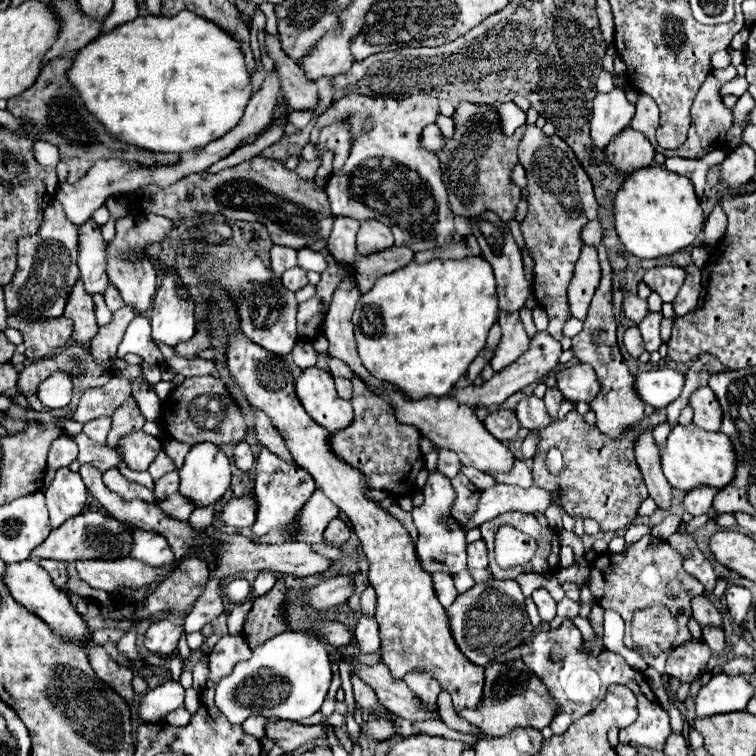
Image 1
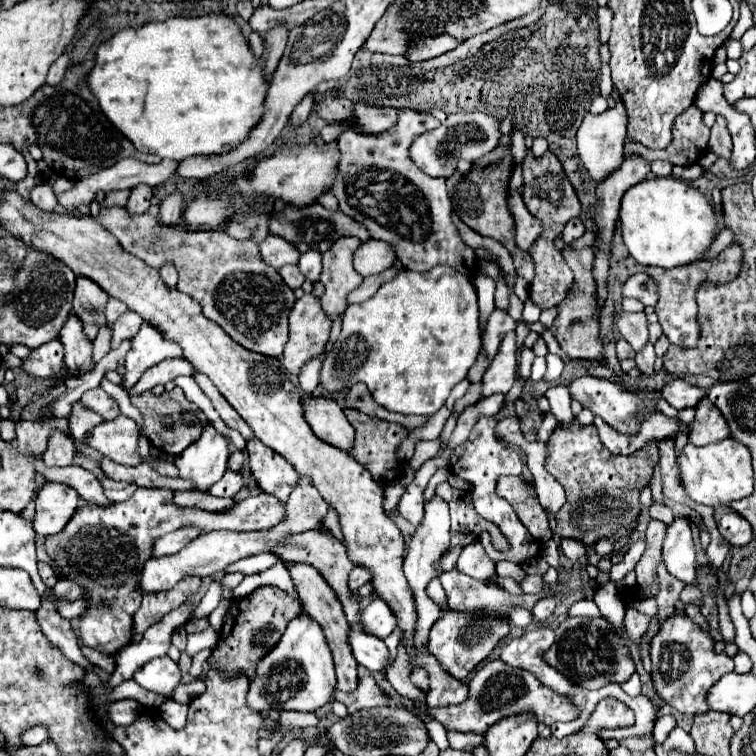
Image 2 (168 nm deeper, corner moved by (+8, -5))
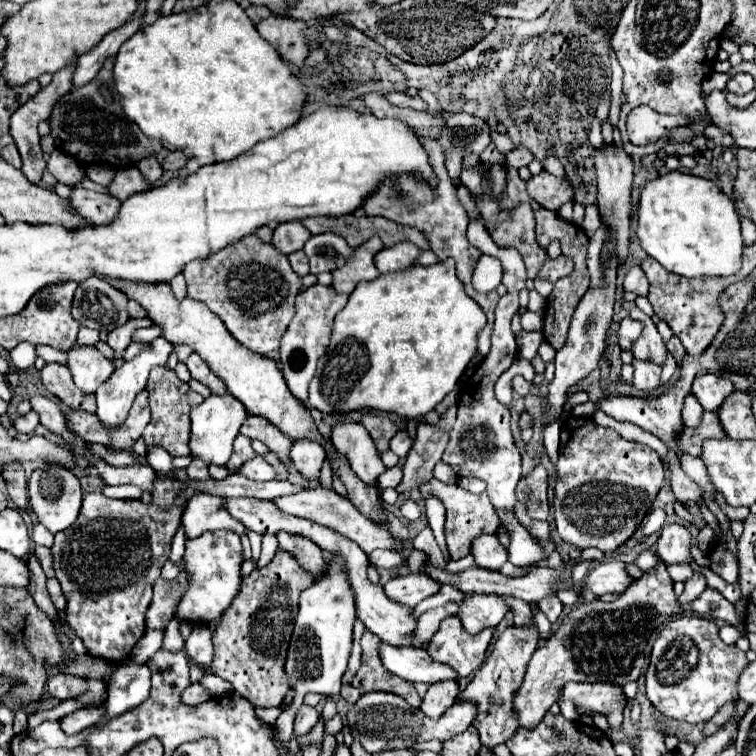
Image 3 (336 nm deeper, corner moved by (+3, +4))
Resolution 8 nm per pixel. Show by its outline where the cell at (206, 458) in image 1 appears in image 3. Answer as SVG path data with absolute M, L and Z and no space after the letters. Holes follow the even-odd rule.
M213 394L207 400L203 400L191 412L191 440L189 440L191 458L203 460L207 466L209 464L225 466L231 458L233 440L239 434L239 428L245 422L247 416L249 414L247 414L245 406L237 398L233 398L231 394L225 394L225 396L215 396Z

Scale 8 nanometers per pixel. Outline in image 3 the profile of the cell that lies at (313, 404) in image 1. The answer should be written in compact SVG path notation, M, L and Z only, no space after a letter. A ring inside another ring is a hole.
M345 416L345 420L337 420L331 426L331 442L343 456L347 456L353 472L365 484L371 484L385 472L385 464L381 462L369 432L349 416Z

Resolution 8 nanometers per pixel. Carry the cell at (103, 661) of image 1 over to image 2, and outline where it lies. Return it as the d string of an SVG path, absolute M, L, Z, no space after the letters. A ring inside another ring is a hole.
M42 599L34 615L42 633L48 637L48 641L52 641L52 645L56 645L62 651L64 657L68 657L70 661L74 661L84 669L92 669L92 665L86 661L86 657L80 651L80 645L78 645L76 633L70 627L70 621L66 621L50 601Z

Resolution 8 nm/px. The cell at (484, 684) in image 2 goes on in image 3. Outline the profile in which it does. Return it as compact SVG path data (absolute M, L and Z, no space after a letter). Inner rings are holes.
M569 682L565 684L565 688L561 688L557 704L571 700L577 710L593 710L607 714L609 728L619 730L623 723L623 708L625 708L625 704L621 704L621 698L623 698L621 686L613 686L605 682L597 682L597 684Z

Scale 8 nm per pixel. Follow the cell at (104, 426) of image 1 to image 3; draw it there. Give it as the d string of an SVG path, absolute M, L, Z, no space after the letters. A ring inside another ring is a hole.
M49 362L41 370L41 380L45 388L55 394L63 404L67 404L73 410L85 410L95 412L95 394L85 394L73 384L73 376L69 372L69 366Z

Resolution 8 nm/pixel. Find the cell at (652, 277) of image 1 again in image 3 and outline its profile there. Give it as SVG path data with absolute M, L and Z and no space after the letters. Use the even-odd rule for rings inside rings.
M633 266L633 268L627 272L627 276L625 276L623 288L629 290L629 292L635 292L637 296L647 296L647 294L649 294L649 282L647 282L645 272L641 272L639 266Z

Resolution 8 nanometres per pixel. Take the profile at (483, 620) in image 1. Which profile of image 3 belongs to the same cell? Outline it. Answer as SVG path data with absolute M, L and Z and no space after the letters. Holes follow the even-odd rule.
M447 616L433 634L427 652L433 656L433 660L449 664L449 668L453 668L459 676L469 676L481 668L493 632L495 628L485 628L473 636L461 628L461 620L457 620L457 616Z

